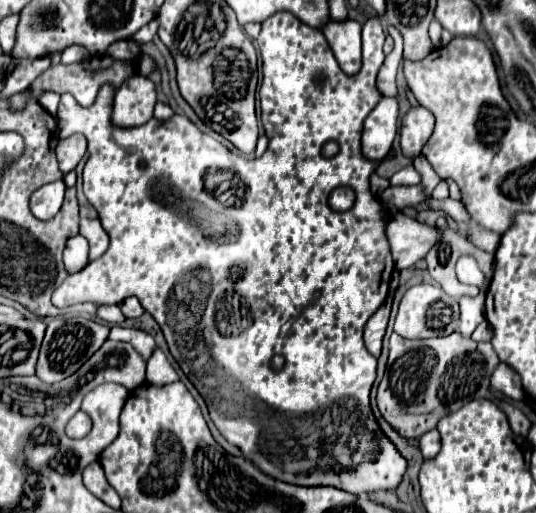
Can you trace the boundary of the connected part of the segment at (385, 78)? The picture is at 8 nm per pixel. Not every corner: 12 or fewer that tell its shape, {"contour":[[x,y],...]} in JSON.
{"contour":[[393,26],[392,56],[386,56],[378,72],[378,92],[398,96],[396,72],[403,57],[403,38]]}

